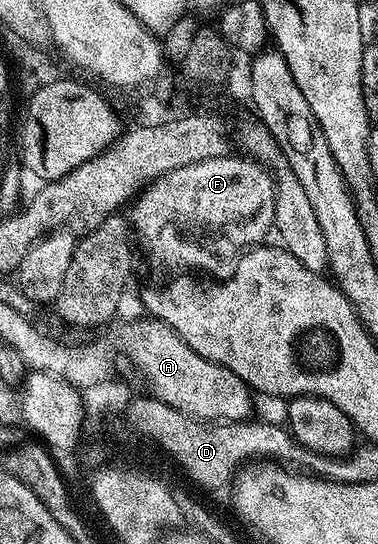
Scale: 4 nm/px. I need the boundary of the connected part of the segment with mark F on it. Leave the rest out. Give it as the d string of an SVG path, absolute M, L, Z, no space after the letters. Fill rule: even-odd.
M229 155L227 157L219 157L218 159L202 159L198 163L190 163L186 167L178 167L174 171L170 171L166 175L156 178L147 189L143 190L135 198L133 213L130 213L131 227L135 230L134 237L142 248L148 252L148 257L156 265L161 265L164 269L188 269L184 271L196 271L192 269L201 269L201 274L207 275L212 279L223 279L228 277L236 270L237 260L244 256L249 247L255 247L265 240L267 233L273 232L276 223L276 207L275 199L277 197L276 182L273 174L263 165L247 156L235 157Z

